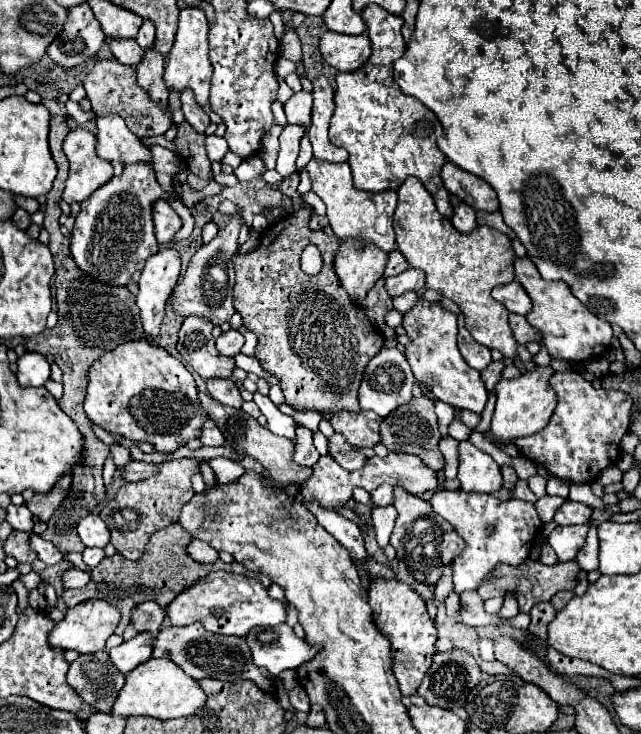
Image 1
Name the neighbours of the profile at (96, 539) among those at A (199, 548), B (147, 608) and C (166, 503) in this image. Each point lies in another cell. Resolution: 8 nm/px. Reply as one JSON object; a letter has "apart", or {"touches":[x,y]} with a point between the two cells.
{"A":"apart","B":"apart","C":{"touches":[105,524]}}

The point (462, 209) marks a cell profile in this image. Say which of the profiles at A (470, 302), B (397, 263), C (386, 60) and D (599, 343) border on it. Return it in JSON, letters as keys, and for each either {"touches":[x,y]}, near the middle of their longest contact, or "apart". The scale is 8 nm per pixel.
{"A":{"touches":[461,231]},"B":"apart","C":{"touches":[451,206]},"D":"apart"}

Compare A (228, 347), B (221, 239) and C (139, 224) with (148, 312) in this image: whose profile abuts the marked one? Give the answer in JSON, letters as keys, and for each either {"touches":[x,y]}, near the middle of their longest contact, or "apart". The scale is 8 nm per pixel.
{"A":"apart","B":{"touches":[174,288]},"C":{"touches":[149,257]}}

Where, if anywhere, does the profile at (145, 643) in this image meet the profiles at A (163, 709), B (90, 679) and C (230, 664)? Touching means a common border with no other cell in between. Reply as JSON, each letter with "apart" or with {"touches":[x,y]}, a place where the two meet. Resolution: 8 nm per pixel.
{"A":{"touches":[138,665]},"B":{"touches":[114,664]},"C":{"touches":[153,644]}}

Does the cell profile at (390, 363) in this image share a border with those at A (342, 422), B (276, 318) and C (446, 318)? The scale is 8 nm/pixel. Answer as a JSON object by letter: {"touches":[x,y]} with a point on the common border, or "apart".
{"A":{"touches":[372,411]},"B":{"touches":[362,376]},"C":{"touches":[410,367]}}

